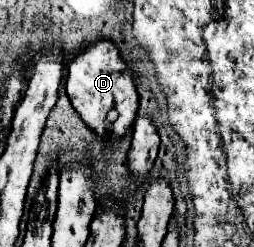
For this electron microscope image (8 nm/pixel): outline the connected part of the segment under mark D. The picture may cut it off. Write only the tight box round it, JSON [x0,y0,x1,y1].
[67,41,137,137]

